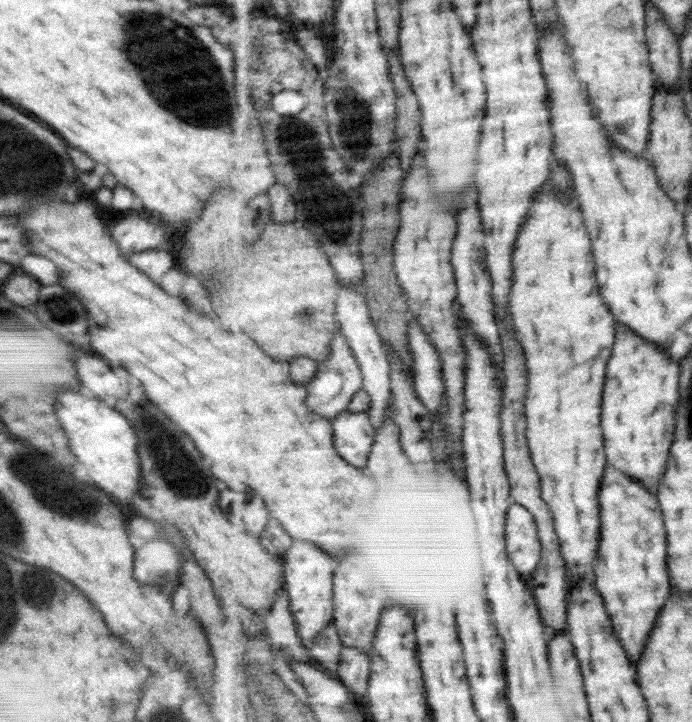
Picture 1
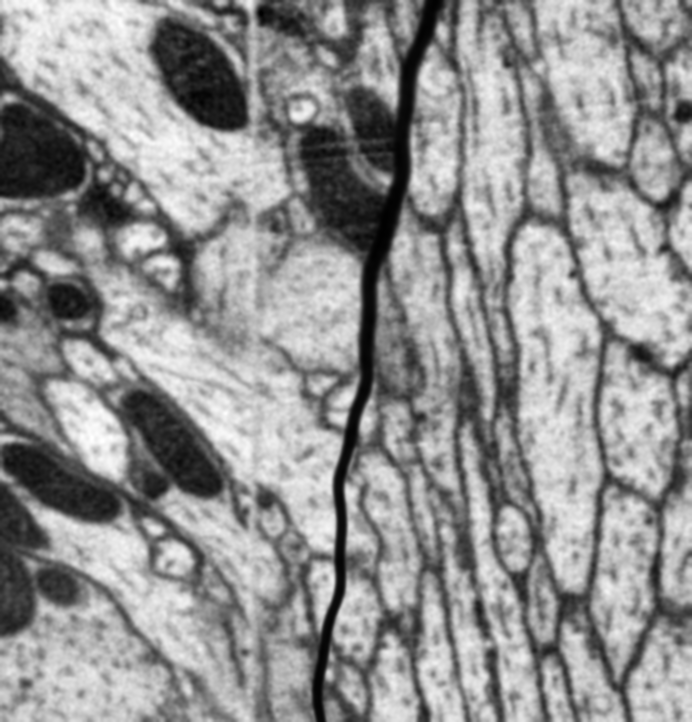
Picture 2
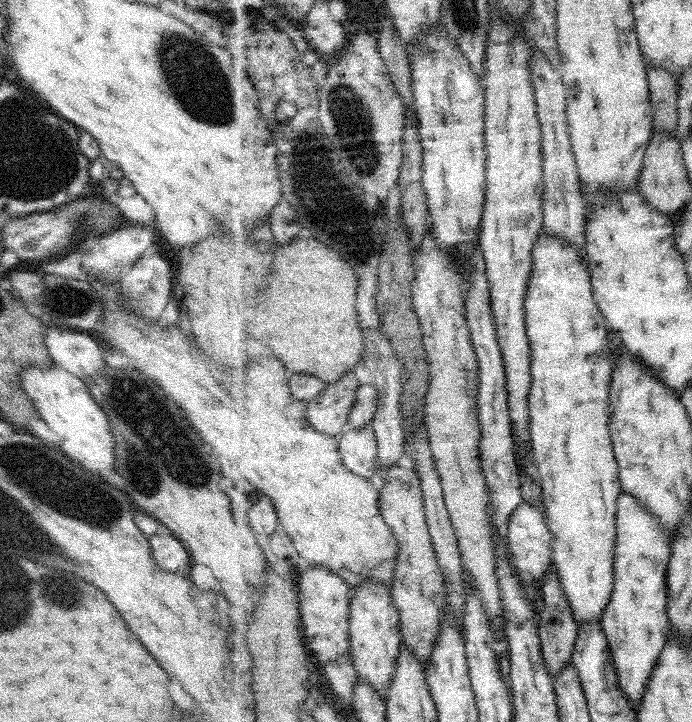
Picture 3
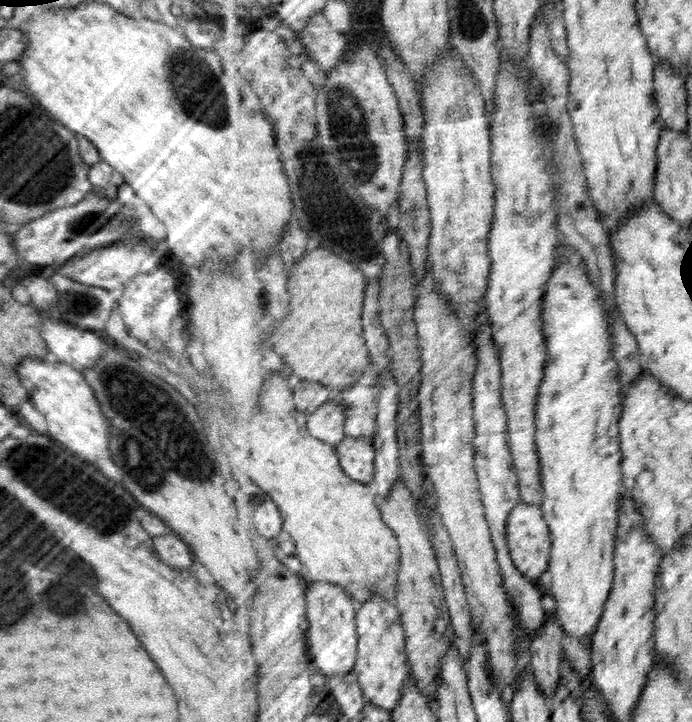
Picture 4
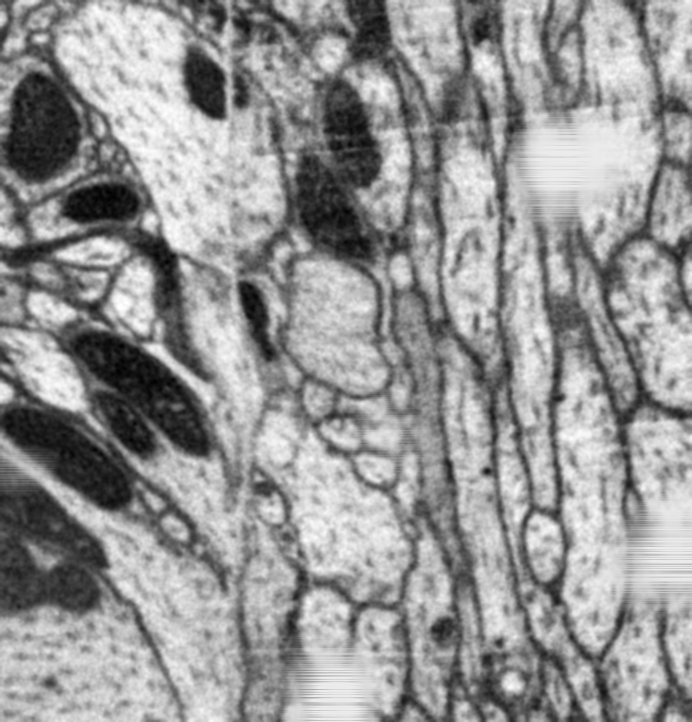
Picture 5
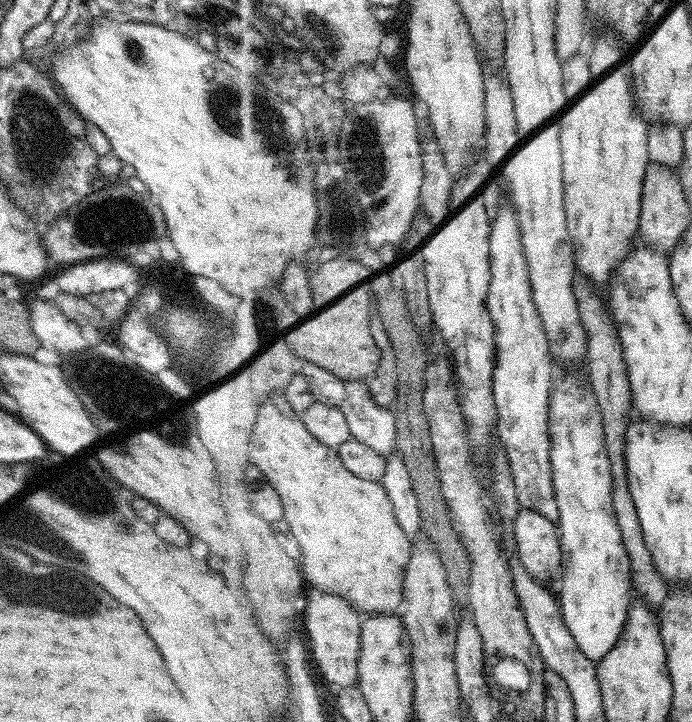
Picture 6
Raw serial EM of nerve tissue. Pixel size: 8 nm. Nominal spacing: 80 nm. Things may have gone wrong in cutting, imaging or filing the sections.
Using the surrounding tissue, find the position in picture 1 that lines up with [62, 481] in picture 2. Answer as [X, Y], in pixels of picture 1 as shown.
[61, 486]

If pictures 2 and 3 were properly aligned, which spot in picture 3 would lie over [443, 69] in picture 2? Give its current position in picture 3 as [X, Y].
[464, 72]

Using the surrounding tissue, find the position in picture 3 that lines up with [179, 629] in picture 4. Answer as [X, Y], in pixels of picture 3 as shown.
[180, 624]

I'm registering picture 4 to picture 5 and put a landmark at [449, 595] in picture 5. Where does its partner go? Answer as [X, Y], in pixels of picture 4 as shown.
[442, 593]

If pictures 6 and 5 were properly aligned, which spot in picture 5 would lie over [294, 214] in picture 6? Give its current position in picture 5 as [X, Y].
[277, 205]

